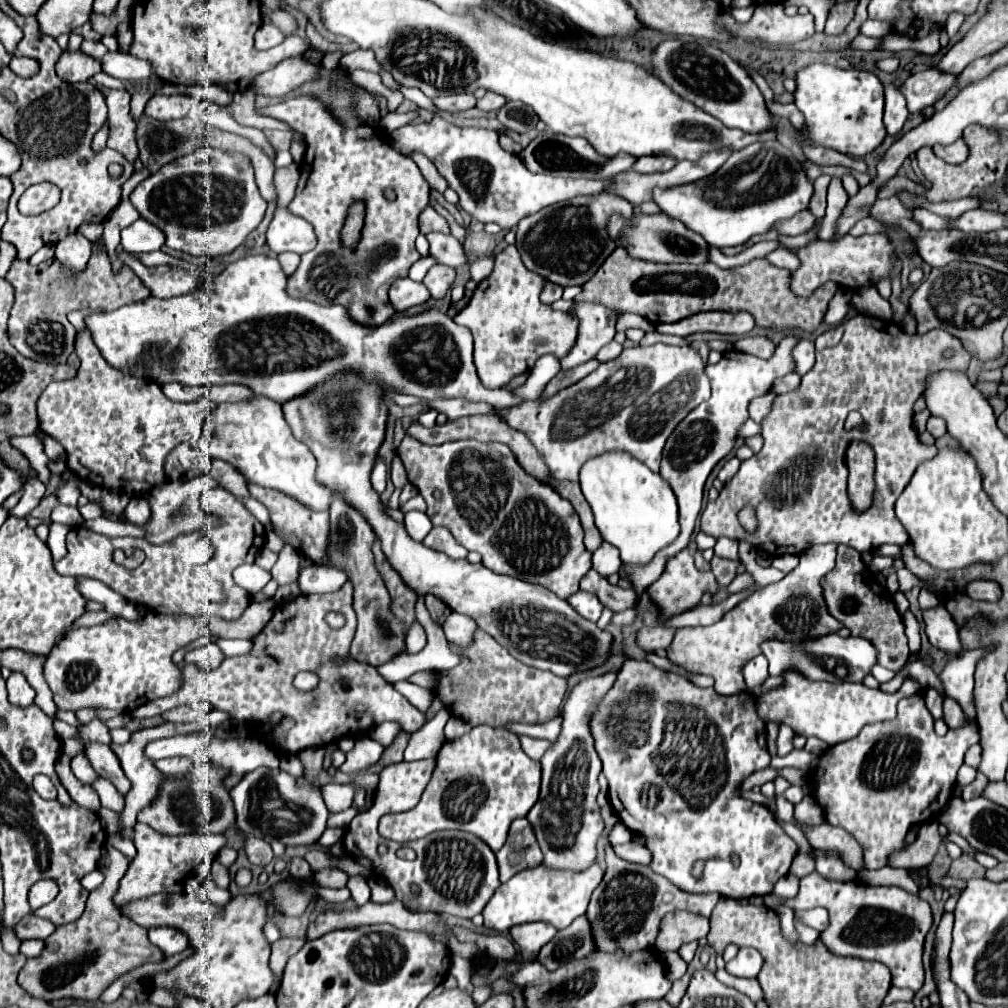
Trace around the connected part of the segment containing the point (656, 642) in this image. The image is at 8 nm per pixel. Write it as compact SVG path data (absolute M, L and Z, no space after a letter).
M643 626L639 632L637 632L637 646L645 652L653 652L653 650L659 650L659 648L667 648L671 644L671 638L673 638L675 630L673 628L665 628L665 626L655 626L655 628L647 628Z

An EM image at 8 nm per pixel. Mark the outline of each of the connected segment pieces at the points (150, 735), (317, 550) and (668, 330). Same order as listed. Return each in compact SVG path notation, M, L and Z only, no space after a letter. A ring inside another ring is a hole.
M165 722L165 724L155 726L155 728L145 728L145 730L133 732L127 744L121 744L121 746L117 746L117 744L113 744L113 742L109 744L109 748L111 748L111 750L115 752L115 756L119 758L123 772L127 774L127 778L129 778L131 784L133 784L131 794L127 794L127 798L125 798L125 808L123 808L123 826L127 826L127 830L121 830L121 834L123 834L125 838L131 838L131 832L133 832L133 826L135 826L135 816L137 816L137 812L139 812L143 806L147 806L149 802L153 802L155 794L159 794L159 782L163 782L163 776L161 776L161 772L155 768L153 760L149 760L149 758L145 756L145 746L147 746L149 742L153 742L153 740L169 738L171 734L185 734L185 732L187 732L185 724Z
M249 484L249 492L253 498L263 502L269 510L271 522L277 526L279 534L295 534L303 542L303 552L313 560L313 562L325 562L325 548L327 548L327 538L329 538L329 514L327 512L315 512L301 504L299 500L271 488L263 488L259 484Z
M709 310L709 312L697 312L673 324L657 324L657 330L665 334L673 334L673 336L687 336L693 332L749 334L753 326L755 326L755 320L747 312Z

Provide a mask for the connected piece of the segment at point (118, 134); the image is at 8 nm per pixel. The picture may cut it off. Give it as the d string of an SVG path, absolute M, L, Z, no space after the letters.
M111 90L107 94L107 106L109 106L109 140L107 146L113 146L113 150L123 152L129 162L135 162L137 158L137 140L135 140L135 130L137 124L131 118L129 112L129 94L125 90Z

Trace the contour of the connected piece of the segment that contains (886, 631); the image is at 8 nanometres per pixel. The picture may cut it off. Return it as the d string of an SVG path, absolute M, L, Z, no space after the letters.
M838 544L835 568L821 580L823 598L827 602L829 614L837 618L845 628L849 628L853 636L867 638L877 650L879 664L897 672L909 658L905 626L895 608L893 596L885 588L881 588L867 572L869 568L865 566L857 550L851 550L851 546L845 544Z

